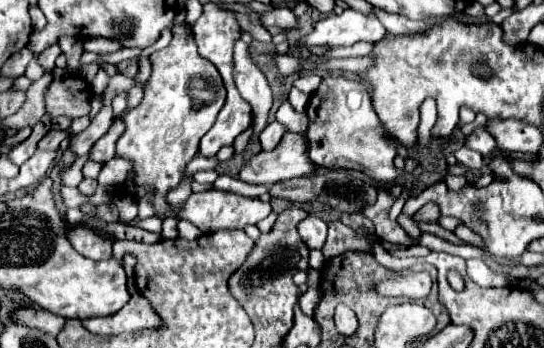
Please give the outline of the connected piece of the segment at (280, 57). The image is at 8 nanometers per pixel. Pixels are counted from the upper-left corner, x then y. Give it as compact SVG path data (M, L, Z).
M276 54L276 64L278 64L278 70L282 76L290 76L290 74L296 74L296 68L300 64L306 64L304 58L292 58L292 56L286 56L286 54Z

